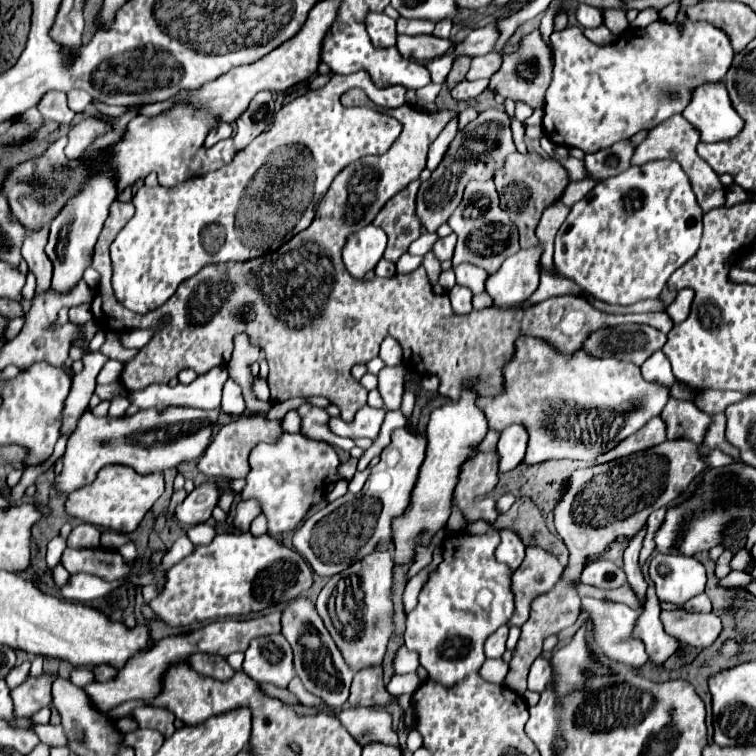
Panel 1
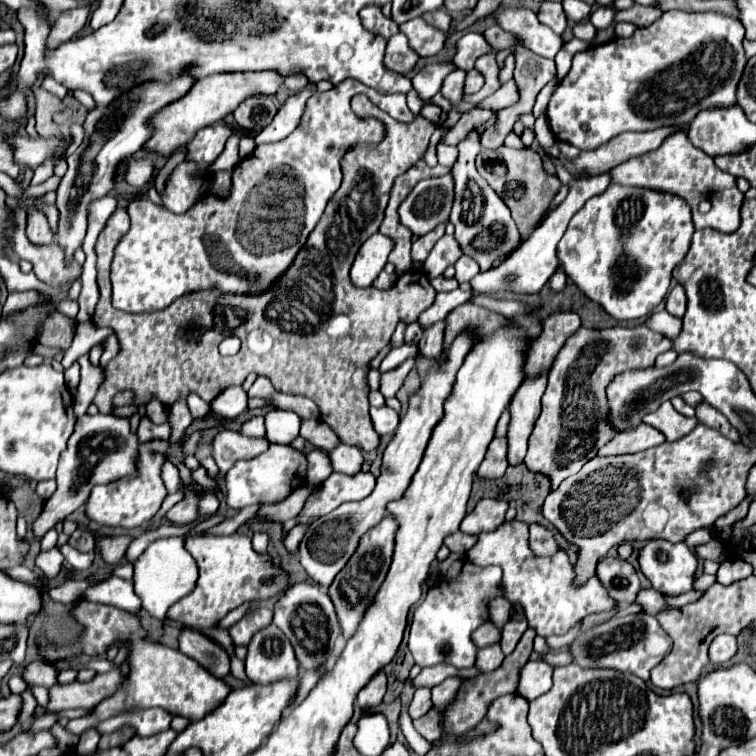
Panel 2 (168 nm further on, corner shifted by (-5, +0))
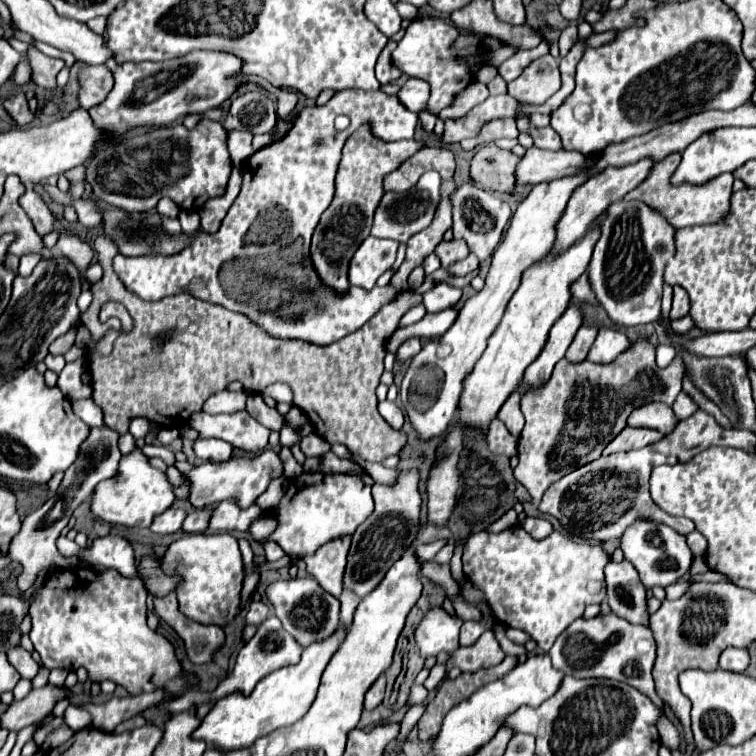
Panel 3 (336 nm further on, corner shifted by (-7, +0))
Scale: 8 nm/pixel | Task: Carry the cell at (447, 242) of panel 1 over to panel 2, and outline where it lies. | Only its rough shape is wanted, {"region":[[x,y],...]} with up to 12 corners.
{"region":[[444,235],[424,261],[428,279],[442,275],[462,255],[458,241]]}

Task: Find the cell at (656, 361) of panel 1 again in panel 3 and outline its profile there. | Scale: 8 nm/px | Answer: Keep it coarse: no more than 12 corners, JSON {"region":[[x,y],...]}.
{"region":[[658,345],[656,361],[668,367],[676,357],[672,345]]}

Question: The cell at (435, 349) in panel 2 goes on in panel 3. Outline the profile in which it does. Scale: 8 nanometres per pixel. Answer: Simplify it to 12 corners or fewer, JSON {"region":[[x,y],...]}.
{"region":[[453,307],[397,328],[386,350],[395,354],[414,336],[439,337],[453,325]]}

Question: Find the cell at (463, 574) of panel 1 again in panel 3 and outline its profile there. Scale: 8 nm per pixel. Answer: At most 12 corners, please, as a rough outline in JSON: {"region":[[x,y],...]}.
{"region":[[432,607],[414,631],[424,659],[452,655],[464,621]]}

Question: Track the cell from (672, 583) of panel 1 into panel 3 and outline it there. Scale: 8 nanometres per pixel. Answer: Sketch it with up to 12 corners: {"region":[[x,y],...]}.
{"region":[[636,521],[620,539],[644,587],[690,571],[692,551],[672,527]]}

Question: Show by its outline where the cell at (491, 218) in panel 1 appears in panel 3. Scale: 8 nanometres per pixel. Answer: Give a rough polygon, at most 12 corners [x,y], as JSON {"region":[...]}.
{"region":[[468,177],[452,191],[454,239],[486,261],[512,219]]}

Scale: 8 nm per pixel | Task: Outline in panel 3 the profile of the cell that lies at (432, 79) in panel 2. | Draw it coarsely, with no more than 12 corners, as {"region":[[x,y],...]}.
{"region":[[408,79],[398,99],[410,111],[424,111],[428,83]]}

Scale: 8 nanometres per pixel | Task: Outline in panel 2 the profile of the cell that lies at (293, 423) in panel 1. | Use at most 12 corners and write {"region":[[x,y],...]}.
{"region":[[270,409],[266,437],[288,445],[298,437],[300,417],[294,411]]}

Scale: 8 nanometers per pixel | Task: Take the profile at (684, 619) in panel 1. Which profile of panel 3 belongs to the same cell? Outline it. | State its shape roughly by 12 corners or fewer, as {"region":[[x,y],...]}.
{"region":[[728,647],[720,655],[720,669],[744,673],[746,649]]}

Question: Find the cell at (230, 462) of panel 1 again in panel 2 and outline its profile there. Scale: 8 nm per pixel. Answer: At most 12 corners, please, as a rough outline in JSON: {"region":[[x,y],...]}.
{"region":[[220,431],[212,457],[222,473],[268,449],[266,439]]}

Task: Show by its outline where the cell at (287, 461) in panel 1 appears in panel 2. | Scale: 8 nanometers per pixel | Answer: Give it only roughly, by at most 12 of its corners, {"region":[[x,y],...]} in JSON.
{"region":[[270,443],[224,475],[226,503],[278,503],[306,479],[306,455]]}

